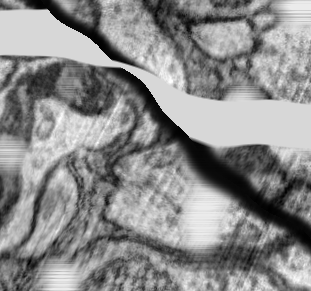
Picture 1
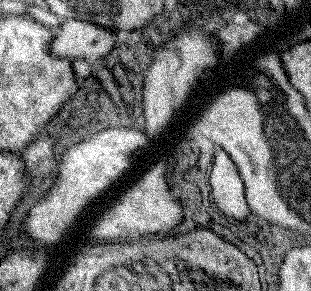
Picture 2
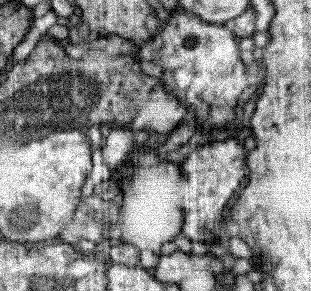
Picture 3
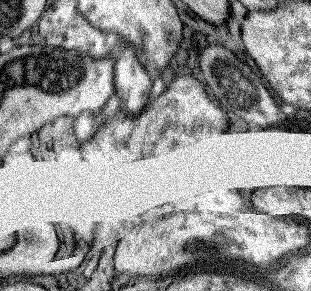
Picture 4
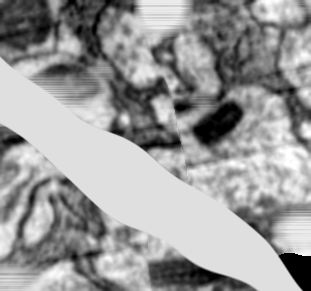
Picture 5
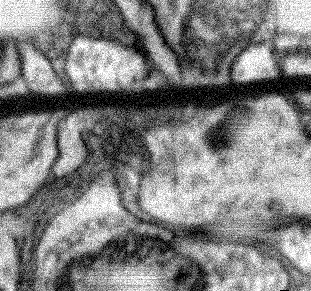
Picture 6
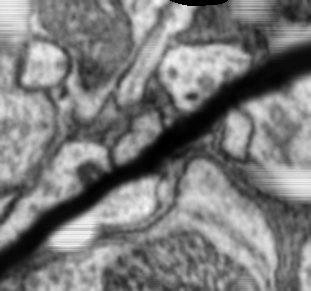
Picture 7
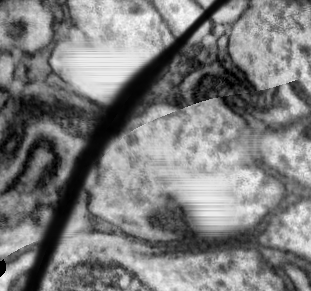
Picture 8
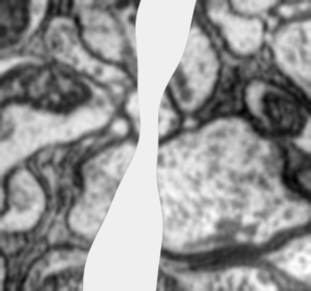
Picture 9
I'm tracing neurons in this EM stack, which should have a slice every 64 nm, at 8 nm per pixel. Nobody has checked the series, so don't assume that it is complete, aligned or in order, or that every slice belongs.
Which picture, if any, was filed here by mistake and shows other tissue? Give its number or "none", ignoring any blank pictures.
3

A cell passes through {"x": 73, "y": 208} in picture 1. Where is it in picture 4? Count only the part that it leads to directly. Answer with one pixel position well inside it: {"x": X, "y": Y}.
{"x": 36, "y": 244}

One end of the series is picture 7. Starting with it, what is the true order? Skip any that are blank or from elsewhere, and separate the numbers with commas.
7, 6, 5, 2, 1, 9, 4, 8

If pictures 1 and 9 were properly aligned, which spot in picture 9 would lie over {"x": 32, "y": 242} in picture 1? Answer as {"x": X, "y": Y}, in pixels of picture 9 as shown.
{"x": 15, "y": 215}

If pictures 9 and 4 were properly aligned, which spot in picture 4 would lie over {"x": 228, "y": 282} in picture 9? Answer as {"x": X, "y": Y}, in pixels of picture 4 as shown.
{"x": 226, "y": 290}

